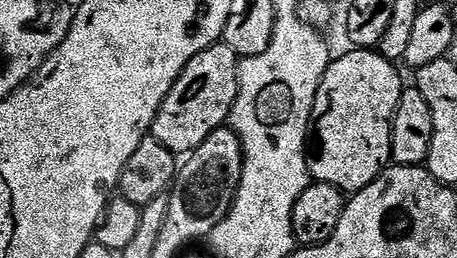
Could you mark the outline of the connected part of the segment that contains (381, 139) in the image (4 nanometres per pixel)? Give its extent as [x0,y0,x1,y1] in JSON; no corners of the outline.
[306,48,406,195]

